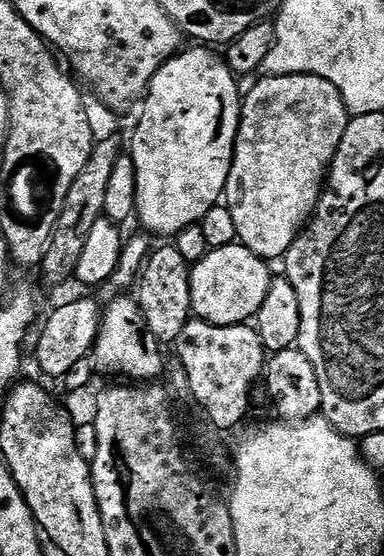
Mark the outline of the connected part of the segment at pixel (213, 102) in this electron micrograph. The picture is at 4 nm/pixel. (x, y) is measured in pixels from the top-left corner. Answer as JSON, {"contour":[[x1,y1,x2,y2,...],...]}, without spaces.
{"contour":[[194,47,198,49,186,49,169,57,160,67,160,71,156,71,156,75,150,81,149,87,146,88,144,100,141,102,142,114,138,117,138,126,134,129,134,138,131,139,130,145,128,141,128,156,133,159,136,167,136,217,142,220,142,225,147,234,163,233,166,239,173,238,175,235,183,233,190,225,199,224,204,215,208,215,208,211,212,211,214,205,219,204,223,200,226,192,226,184,228,183,228,175,230,168,234,162,234,140,238,137,238,120,242,117,243,98,238,97,238,85,236,82,236,74,232,72,229,65,221,56,218,57,217,52,211,51,206,47]]}

